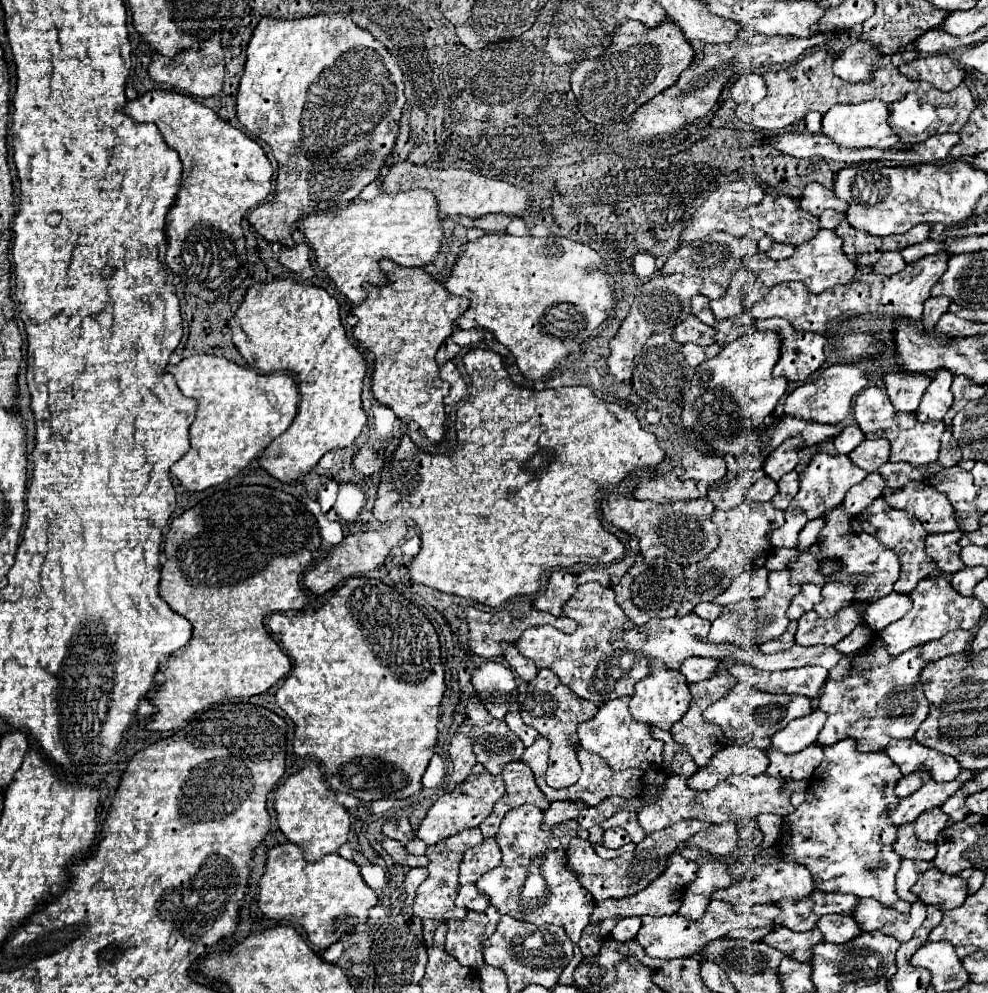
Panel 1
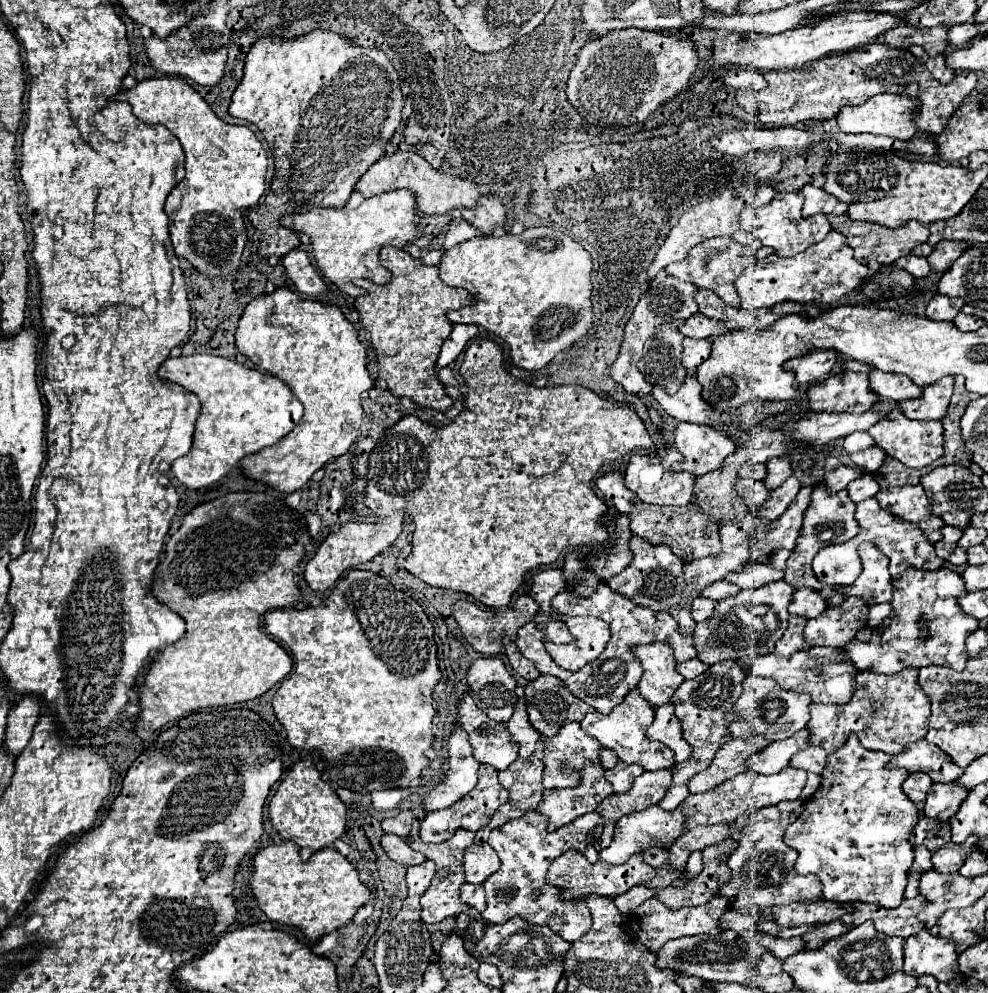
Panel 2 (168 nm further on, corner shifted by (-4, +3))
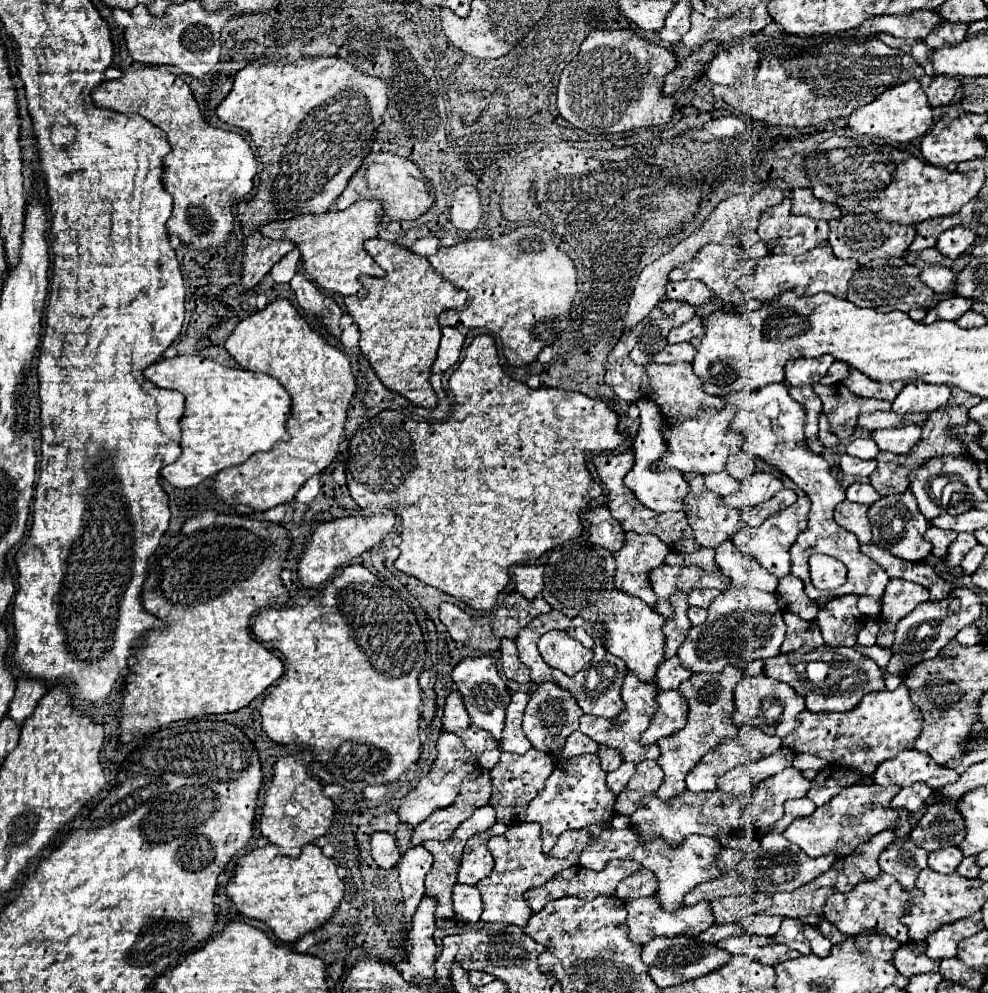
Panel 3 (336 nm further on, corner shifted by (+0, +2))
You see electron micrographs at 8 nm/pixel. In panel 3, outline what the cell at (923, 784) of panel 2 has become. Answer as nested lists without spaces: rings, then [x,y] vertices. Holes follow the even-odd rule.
[[[914,783],[910,787],[900,789],[900,793],[892,799],[894,809],[908,809],[910,813],[922,809],[926,805],[926,799],[932,795],[930,787],[926,783]]]

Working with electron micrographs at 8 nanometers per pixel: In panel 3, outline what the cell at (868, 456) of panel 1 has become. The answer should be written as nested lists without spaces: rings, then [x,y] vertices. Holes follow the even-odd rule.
[[[842,455],[840,457],[840,469],[848,475],[854,475],[854,477],[868,477],[874,469],[876,469],[876,459],[858,459],[858,457],[852,457],[852,455]]]

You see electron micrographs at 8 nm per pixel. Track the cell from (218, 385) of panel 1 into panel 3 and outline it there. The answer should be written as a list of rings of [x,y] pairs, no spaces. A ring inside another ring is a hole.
[[[178,355],[174,359],[160,359],[144,371],[144,377],[162,389],[178,389],[186,397],[186,413],[182,417],[182,455],[176,463],[166,465],[160,475],[174,487],[188,489],[214,477],[226,467],[244,463],[258,451],[270,451],[280,441],[288,439],[286,421],[290,419],[292,399],[286,389],[266,373],[252,373],[248,369],[230,369],[212,359],[196,355]]]

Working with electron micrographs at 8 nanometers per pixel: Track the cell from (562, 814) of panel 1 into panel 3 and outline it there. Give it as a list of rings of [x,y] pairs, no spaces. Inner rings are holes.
[[[578,755],[558,763],[554,773],[546,779],[546,787],[530,801],[526,821],[542,825],[544,853],[548,853],[560,833],[568,829],[582,829],[592,823],[608,823],[616,815],[612,809],[614,801],[616,795],[610,789],[606,791],[606,771],[602,771],[598,755]]]

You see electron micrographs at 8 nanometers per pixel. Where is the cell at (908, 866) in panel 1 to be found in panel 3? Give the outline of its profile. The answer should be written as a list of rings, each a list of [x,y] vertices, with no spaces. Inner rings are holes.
[[[906,839],[906,843],[890,845],[886,851],[882,851],[878,865],[884,873],[898,879],[902,889],[912,891],[918,871],[926,867],[926,855],[928,853],[922,847],[916,847],[912,841]]]

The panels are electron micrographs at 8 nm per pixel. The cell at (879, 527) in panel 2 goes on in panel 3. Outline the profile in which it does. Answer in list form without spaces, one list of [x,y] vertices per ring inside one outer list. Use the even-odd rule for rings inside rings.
[[[842,501],[842,503],[836,505],[834,519],[844,529],[852,531],[858,537],[860,543],[870,543],[870,539],[872,539],[872,527],[870,527],[870,521],[868,521],[868,509],[870,509],[868,505]]]

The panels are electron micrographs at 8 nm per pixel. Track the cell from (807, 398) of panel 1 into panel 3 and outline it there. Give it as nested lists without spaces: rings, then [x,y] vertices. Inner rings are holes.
[[[844,383],[834,385],[812,385],[816,395],[822,399],[822,413],[830,421],[830,431],[840,439],[848,439],[856,429],[856,419],[860,413],[874,413],[874,411],[890,411],[888,401],[878,399],[858,399]]]

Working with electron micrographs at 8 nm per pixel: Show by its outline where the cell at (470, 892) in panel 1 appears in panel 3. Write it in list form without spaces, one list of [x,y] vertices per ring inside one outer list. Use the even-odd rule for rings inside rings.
[[[456,883],[452,901],[454,901],[454,911],[456,911],[456,921],[476,923],[480,919],[482,899],[480,899],[480,891],[474,885]]]

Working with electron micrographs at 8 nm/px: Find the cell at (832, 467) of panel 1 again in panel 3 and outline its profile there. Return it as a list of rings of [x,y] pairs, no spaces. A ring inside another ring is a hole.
[[[800,495],[798,501],[790,507],[786,507],[780,513],[774,513],[772,517],[768,517],[760,527],[746,527],[740,533],[736,533],[732,537],[732,543],[738,547],[740,553],[754,557],[758,563],[762,563],[762,567],[766,567],[772,575],[776,575],[778,579],[786,577],[790,573],[790,545],[794,543],[794,539],[798,537],[798,533],[802,533],[808,525],[808,513],[810,511],[811,502],[806,495]]]

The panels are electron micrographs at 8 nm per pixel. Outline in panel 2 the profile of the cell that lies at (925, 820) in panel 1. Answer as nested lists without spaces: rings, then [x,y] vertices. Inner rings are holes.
[[[958,782],[934,784],[926,798],[924,814],[928,818],[936,818],[936,820],[950,820],[958,812],[958,808],[966,800],[966,796],[968,796],[968,790],[964,786],[960,786]]]

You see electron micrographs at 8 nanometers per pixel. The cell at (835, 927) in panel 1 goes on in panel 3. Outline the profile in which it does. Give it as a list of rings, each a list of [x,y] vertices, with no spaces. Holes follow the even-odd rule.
[[[806,925],[806,927],[804,927],[804,935],[806,935],[806,939],[810,941],[810,945],[812,945],[812,953],[814,953],[814,955],[818,955],[818,957],[826,957],[826,955],[830,953],[832,943],[830,943],[818,929]]]

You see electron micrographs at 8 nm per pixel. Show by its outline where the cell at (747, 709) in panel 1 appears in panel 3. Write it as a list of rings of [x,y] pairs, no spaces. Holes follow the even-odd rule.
[[[762,659],[750,663],[750,667],[744,671],[744,677],[742,681],[734,687],[734,705],[736,705],[736,711],[734,711],[734,721],[738,725],[764,725],[764,703],[782,703],[782,717],[774,723],[774,727],[768,727],[768,733],[770,735],[776,735],[780,739],[784,739],[786,735],[790,735],[790,731],[794,731],[794,727],[798,727],[798,713],[806,709],[804,705],[804,699],[786,683],[782,681],[776,681],[776,679],[770,679],[762,673]]]

